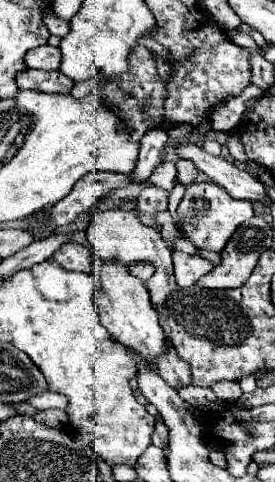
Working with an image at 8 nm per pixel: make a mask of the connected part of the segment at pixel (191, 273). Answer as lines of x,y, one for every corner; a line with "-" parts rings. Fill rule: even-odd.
176,250
172,254
174,278
176,278
176,284
181,288
194,286
200,276
204,276
206,272
212,270
212,262
208,262
200,256
192,256
192,254
184,254
184,252

